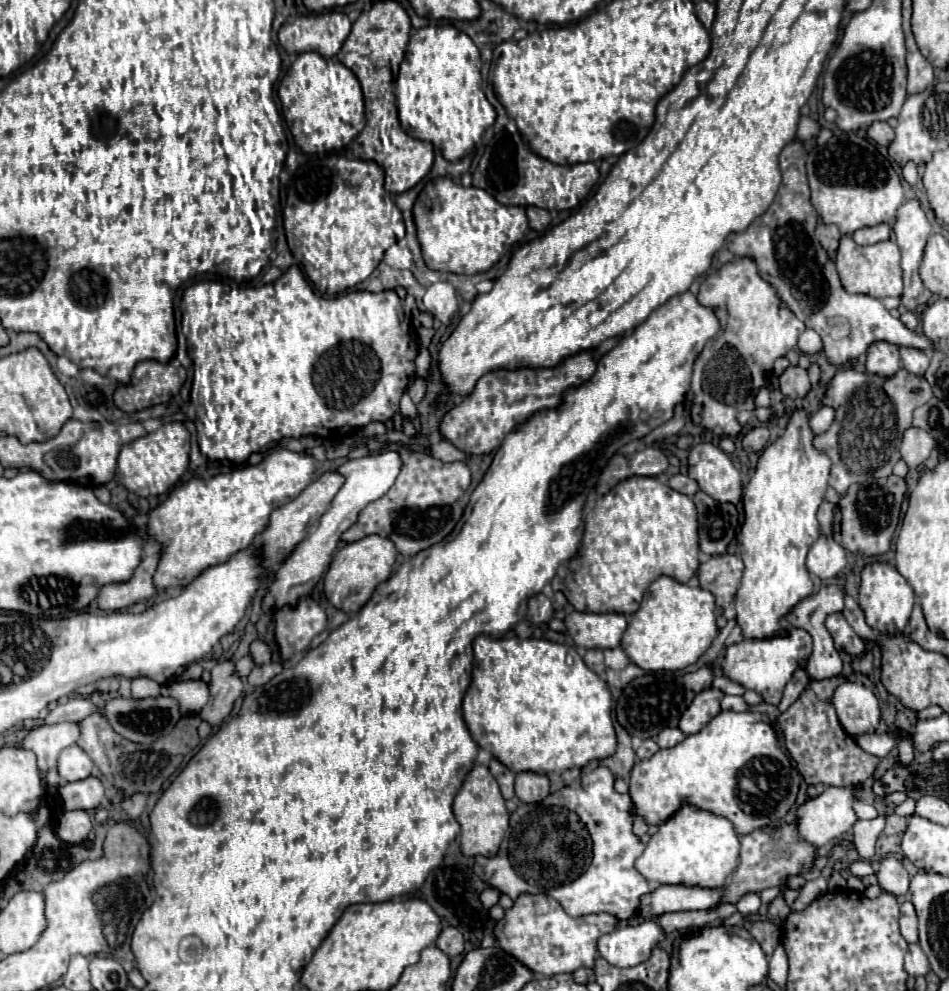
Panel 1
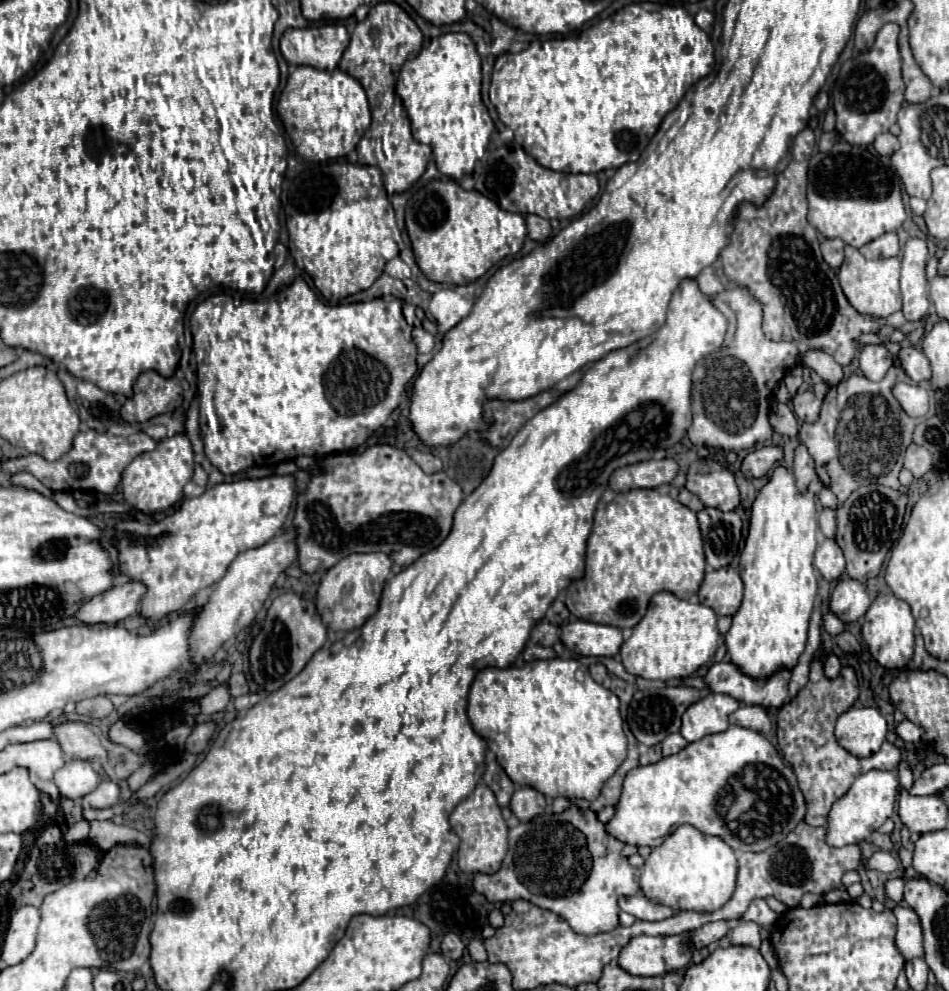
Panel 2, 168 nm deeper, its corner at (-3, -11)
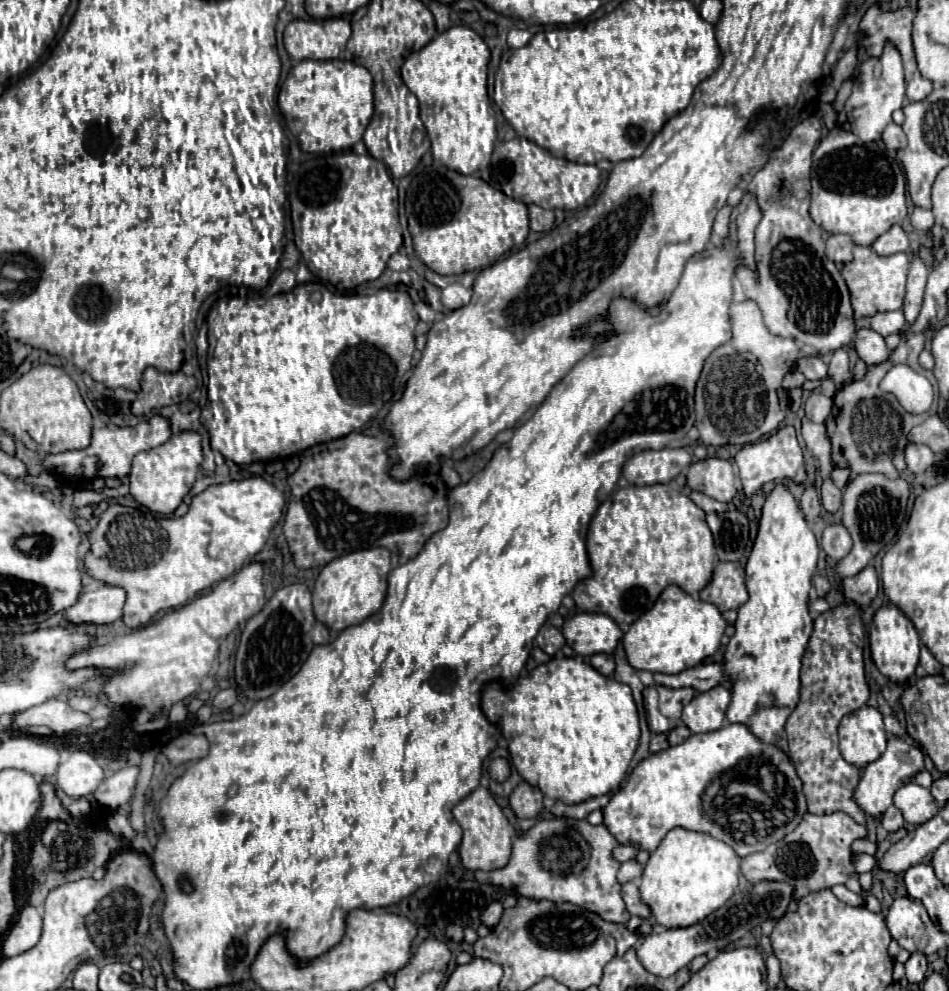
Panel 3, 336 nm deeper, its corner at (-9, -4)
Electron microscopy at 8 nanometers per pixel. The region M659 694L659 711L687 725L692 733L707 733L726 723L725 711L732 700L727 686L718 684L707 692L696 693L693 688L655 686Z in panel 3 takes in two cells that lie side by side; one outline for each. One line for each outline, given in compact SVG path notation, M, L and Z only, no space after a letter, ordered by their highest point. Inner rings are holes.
M718 684L707 692L696 693L683 708L680 721L692 733L707 733L721 728L726 723L725 711L732 700L727 686Z
M655 686L659 694L659 711L667 717L674 717L679 720L685 705L695 697L696 691L693 688L667 688L666 686Z

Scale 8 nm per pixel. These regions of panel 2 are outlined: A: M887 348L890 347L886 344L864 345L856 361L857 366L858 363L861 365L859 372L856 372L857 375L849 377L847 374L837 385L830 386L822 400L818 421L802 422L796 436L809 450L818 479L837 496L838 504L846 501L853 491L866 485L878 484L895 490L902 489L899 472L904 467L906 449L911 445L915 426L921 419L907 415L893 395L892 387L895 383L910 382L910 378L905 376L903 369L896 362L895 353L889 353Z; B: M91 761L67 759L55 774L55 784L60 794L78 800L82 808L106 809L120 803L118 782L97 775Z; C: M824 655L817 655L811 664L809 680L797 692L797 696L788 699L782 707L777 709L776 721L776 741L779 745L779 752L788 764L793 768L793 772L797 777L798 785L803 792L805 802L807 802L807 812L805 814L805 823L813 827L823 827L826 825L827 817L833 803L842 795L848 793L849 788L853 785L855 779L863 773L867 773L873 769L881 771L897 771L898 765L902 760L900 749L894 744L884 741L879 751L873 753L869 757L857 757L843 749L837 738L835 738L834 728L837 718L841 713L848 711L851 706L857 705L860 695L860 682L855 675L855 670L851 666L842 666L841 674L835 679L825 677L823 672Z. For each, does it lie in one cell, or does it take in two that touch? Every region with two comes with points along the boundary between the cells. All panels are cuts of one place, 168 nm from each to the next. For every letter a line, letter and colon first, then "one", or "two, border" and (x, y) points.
A: two, border (895, 361), (884, 376), (877, 381), (868, 379), (861, 372), (858, 372)
B: two, border (101, 777), (98, 785), (79, 801)
C: one

